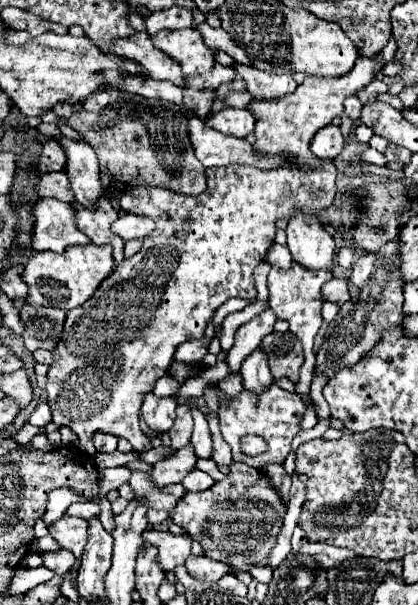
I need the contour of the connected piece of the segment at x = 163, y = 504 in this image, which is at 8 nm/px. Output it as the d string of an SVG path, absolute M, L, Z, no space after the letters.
M131 471L129 485L135 491L133 501L141 503L149 509L169 511L177 505L177 499L181 499L181 495L185 495L185 487L181 487L181 483L157 487L151 481L151 473L147 473L147 471Z

